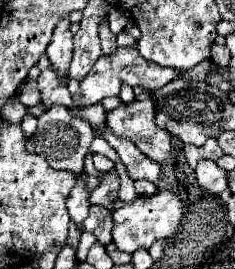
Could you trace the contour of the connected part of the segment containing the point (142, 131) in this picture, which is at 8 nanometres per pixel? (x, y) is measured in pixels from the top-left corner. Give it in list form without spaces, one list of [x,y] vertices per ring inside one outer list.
[[[134,100],[108,112],[108,126],[120,138],[130,138],[148,158],[164,162],[170,154],[170,134],[154,124],[154,100]]]

